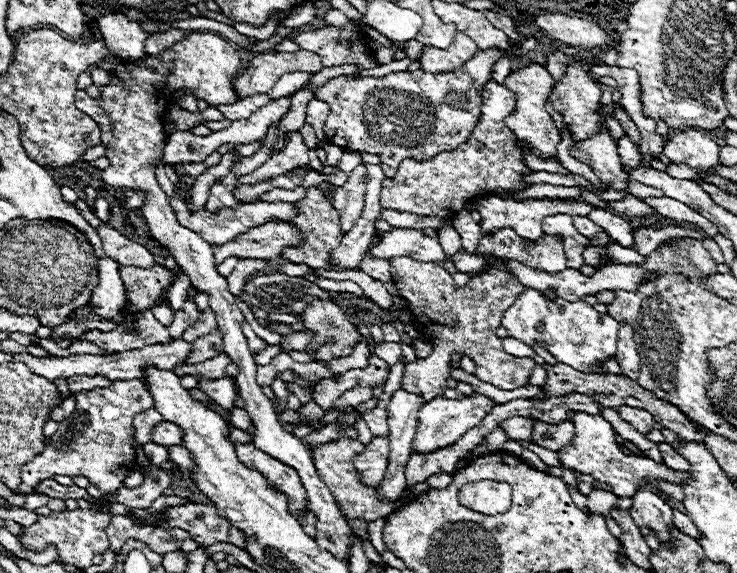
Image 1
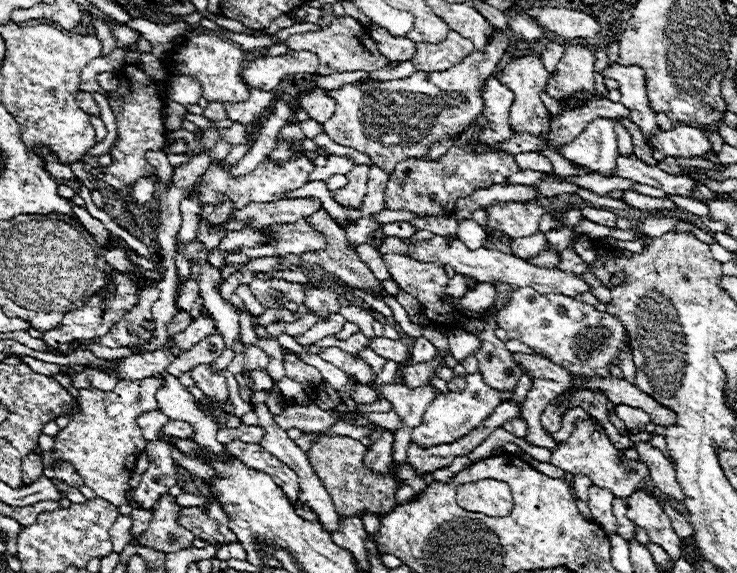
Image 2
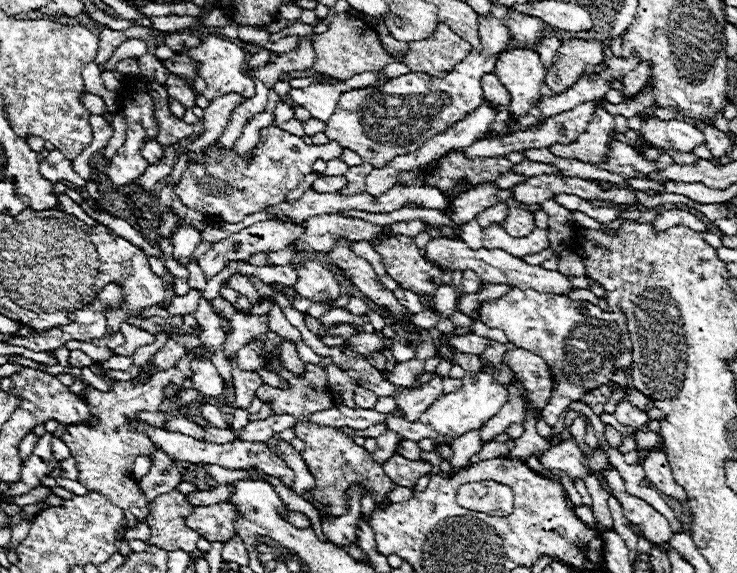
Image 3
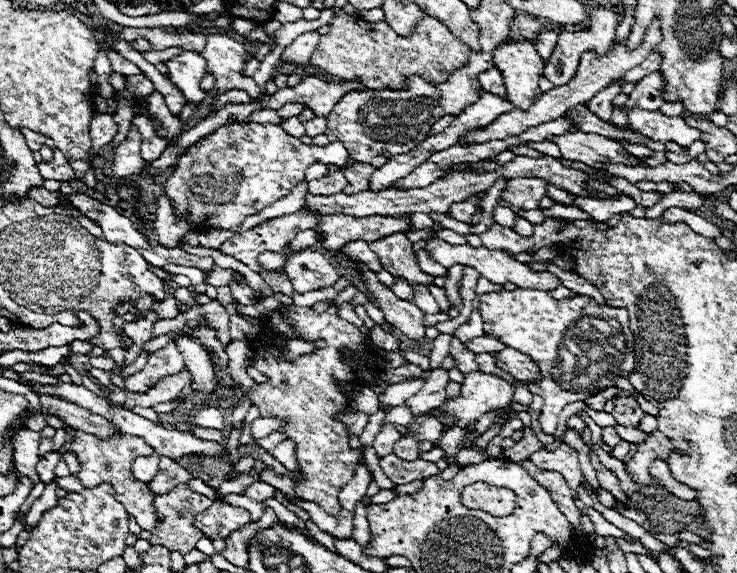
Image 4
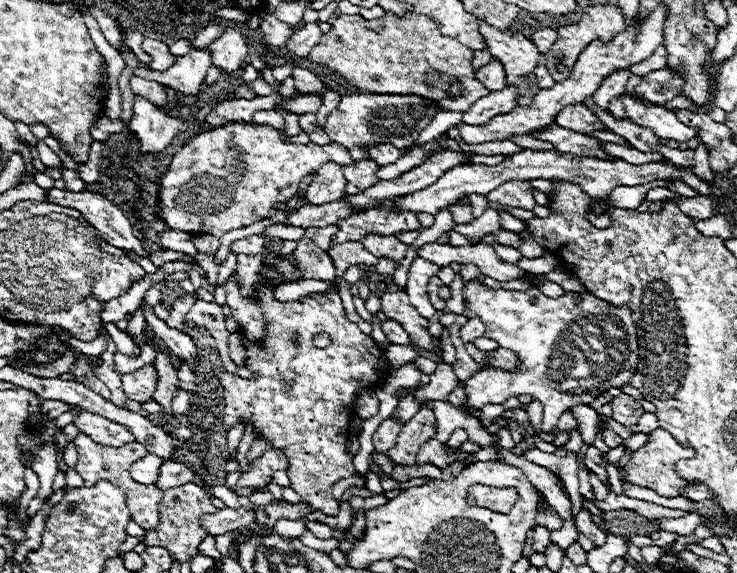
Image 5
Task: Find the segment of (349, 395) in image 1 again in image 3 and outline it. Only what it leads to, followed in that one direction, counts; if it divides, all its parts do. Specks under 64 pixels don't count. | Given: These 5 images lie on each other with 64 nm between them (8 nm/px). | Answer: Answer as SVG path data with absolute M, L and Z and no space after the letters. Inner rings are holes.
M358 386L356 392L354 392L354 404L356 404L358 408L370 410L370 408L374 408L376 400L378 400L378 396L376 396L372 390L366 390L366 388L362 388L362 386Z

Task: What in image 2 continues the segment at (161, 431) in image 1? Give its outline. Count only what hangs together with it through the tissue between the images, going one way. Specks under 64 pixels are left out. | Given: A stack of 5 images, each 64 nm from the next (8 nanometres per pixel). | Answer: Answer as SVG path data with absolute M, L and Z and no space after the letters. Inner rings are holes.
M168 420L164 424L164 428L160 430L160 436L174 436L174 438L190 438L194 434L194 428L188 422L180 422L180 420Z

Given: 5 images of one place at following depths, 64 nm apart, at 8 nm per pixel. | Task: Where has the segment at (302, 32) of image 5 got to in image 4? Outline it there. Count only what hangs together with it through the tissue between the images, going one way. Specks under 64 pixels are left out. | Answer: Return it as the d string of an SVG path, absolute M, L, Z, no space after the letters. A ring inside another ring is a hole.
M316 30L300 34L292 44L286 46L282 60L290 62L290 64L302 64L304 66L310 62L310 56L312 56L314 48L318 46L318 42L320 42L320 34Z

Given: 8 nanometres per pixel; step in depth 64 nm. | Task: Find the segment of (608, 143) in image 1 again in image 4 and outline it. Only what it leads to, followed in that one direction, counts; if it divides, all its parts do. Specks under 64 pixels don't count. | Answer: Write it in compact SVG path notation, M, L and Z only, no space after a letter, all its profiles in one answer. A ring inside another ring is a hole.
M616 80L616 82L612 82L610 86L606 86L604 90L600 90L590 102L588 102L588 108L600 118L600 120L604 120L604 122L610 122L610 116L612 116L612 100L614 100L614 96L618 96L620 92L622 92L622 88L620 88L620 84L622 84L622 80ZM526 142L526 146L528 148L534 148L534 150L538 150L538 152L542 152L542 154L550 154L550 156L560 156L560 150L558 150L558 146L554 146L552 142Z

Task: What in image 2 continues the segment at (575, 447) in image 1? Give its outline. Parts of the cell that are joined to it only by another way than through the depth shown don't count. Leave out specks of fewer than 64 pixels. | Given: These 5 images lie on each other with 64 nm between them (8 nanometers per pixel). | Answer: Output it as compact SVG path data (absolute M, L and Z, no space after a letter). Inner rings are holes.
M578 420L572 436L558 446L556 450L552 450L552 458L550 458L552 466L562 468L564 472L570 474L584 474L588 476L594 484L610 490L616 498L626 498L630 496L636 488L640 488L640 482L648 476L648 466L642 462L628 462L624 460L622 464L616 460L616 448L610 444L610 440L606 438L606 434L596 432L592 420ZM628 470L634 470L632 474L628 474Z

